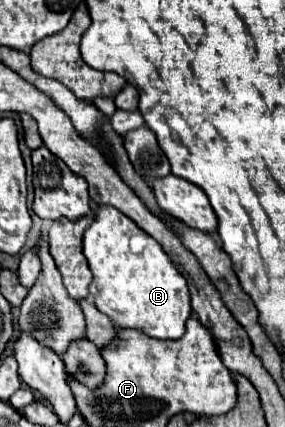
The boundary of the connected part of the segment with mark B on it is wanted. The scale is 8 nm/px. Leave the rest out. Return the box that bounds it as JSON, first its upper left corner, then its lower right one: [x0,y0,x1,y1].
[83,206,191,340]

